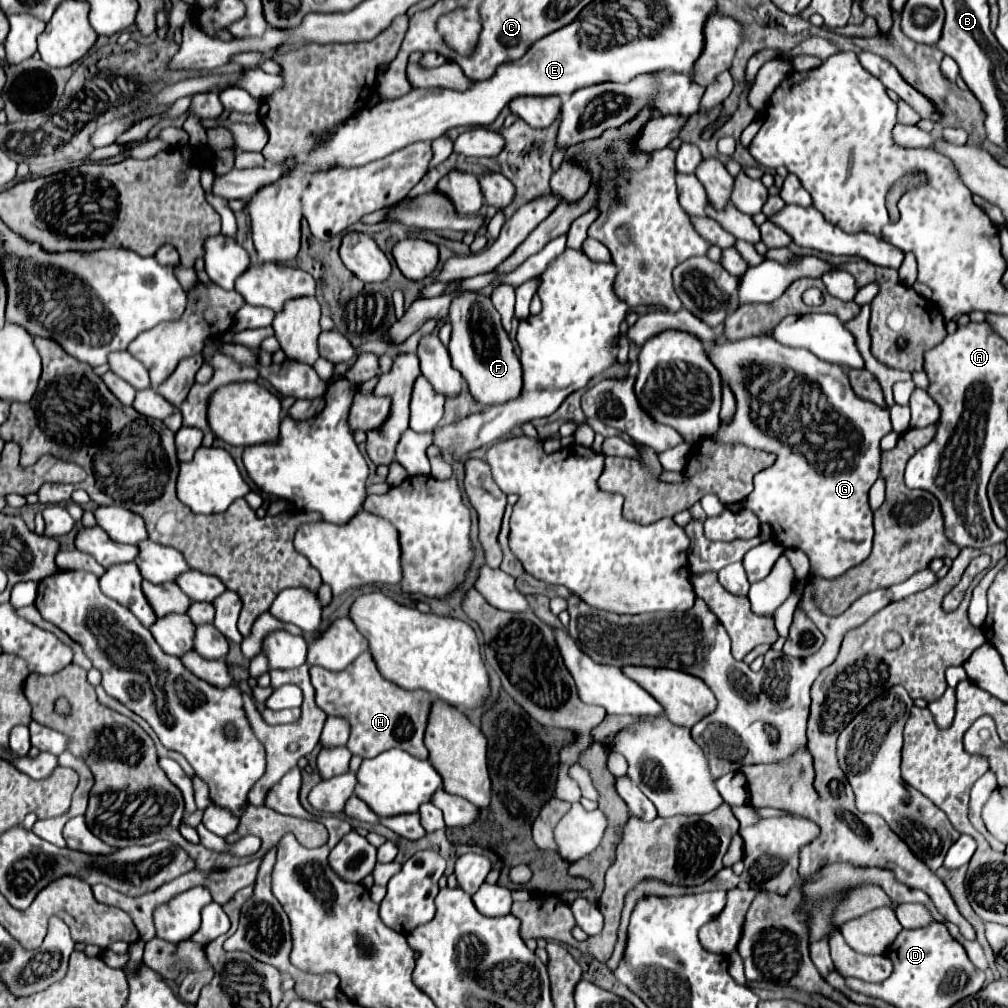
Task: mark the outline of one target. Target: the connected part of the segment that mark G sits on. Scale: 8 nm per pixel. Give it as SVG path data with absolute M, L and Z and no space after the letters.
M746 337L746 339L738 339L738 341L716 341L712 345L706 347L706 353L708 353L708 359L712 361L712 365L720 371L722 375L722 381L732 389L734 397L736 397L736 415L734 415L734 421L724 427L724 429L718 429L714 433L714 439L724 443L724 445L730 445L730 443L742 443L746 447L752 447L752 449L764 449L764 451L772 451L776 453L776 463L774 467L768 467L764 469L764 473L760 473L758 477L754 477L754 491L744 499L744 507L752 509L762 523L770 523L772 525L772 533L774 533L774 539L780 541L780 545L784 547L796 547L796 549L802 549L808 559L810 559L810 575L816 575L816 577L824 577L824 579L836 579L840 575L844 575L848 569L860 565L872 551L872 535L874 535L874 527L872 527L872 509L868 507L868 491L870 487L874 485L874 481L878 479L878 473L880 473L880 439L892 431L892 425L890 425L890 409L884 409L872 401L866 401L866 399L860 399L856 397L856 393L852 391L850 387L850 381L848 381L848 375L844 373L844 369L840 365L834 365L834 363L826 363L818 357L814 357L812 353L808 353L806 349L792 349L792 347L786 347L770 337Z

